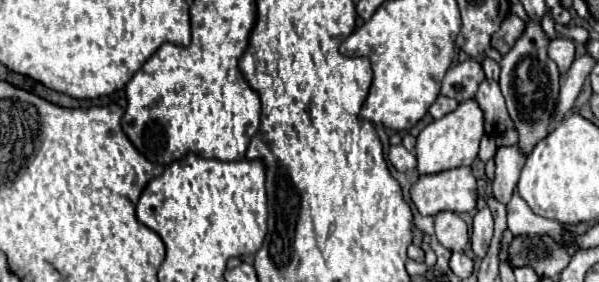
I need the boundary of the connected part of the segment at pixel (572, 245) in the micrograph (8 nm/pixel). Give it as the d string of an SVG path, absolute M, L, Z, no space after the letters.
M514 194L508 202L508 230L512 230L516 236L550 236L552 240L558 240L558 244L562 244L570 256L580 252L576 234L572 234L558 220L536 216L518 194Z

